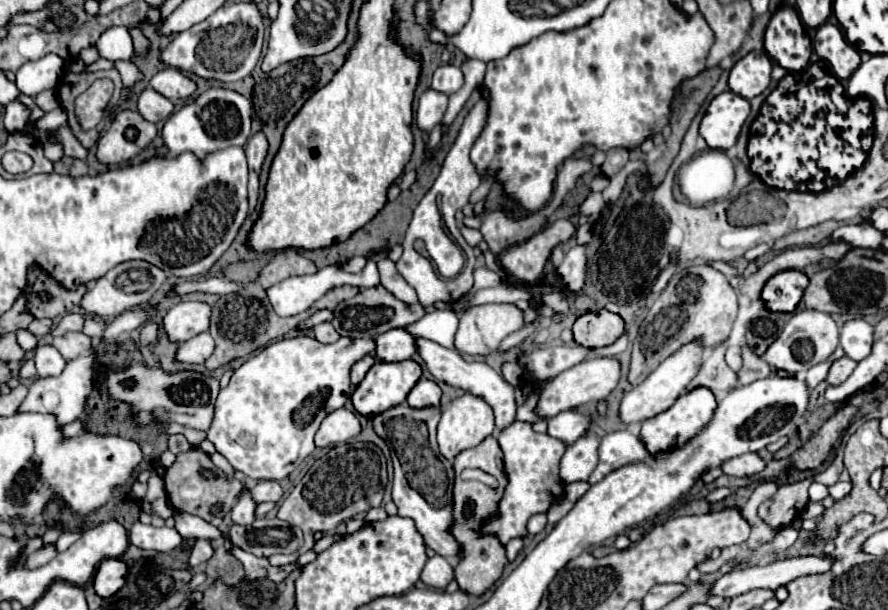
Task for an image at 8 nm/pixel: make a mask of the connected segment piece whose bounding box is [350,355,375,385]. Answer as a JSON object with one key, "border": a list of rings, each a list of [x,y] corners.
{"border":[[[369,355],[356,362],[351,369],[351,382],[357,385],[360,384],[373,364],[375,364],[375,359]]]}

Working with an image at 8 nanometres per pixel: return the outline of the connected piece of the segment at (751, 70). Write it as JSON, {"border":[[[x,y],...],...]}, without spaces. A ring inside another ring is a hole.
{"border":[[[763,50],[749,52],[733,66],[733,70],[729,74],[729,88],[735,94],[751,100],[769,86],[771,68],[773,68],[773,62],[767,52],[763,52]]]}

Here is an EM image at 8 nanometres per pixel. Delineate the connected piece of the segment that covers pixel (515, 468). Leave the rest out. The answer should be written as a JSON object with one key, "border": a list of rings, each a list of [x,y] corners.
{"border":[[[511,424],[497,438],[503,452],[503,464],[509,476],[509,486],[499,502],[499,514],[483,526],[485,534],[499,534],[499,540],[507,544],[511,538],[527,536],[527,520],[531,514],[547,512],[549,506],[561,498],[563,482],[559,478],[559,464],[565,444],[549,434],[539,434],[531,424]]]}

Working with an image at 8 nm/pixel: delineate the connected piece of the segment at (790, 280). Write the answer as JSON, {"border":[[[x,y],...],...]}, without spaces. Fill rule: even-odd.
{"border":[[[785,270],[767,280],[761,296],[771,312],[793,312],[807,288],[807,276],[799,270]]]}

